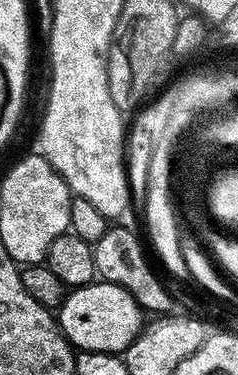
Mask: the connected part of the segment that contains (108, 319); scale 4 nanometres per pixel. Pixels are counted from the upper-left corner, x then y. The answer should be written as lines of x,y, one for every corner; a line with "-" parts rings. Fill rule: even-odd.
99,281
86,287
73,289
59,309
58,319
64,336
79,351
124,354
144,329
144,311
128,291
112,283

